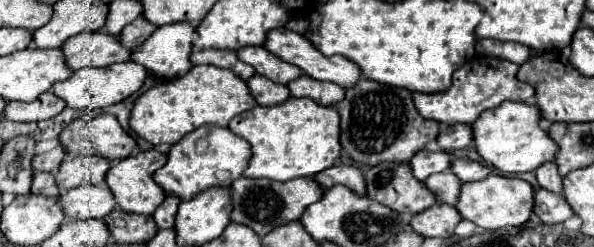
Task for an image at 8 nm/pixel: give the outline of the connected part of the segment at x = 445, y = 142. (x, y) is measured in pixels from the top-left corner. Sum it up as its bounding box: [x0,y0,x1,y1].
[436,124,472,152]

